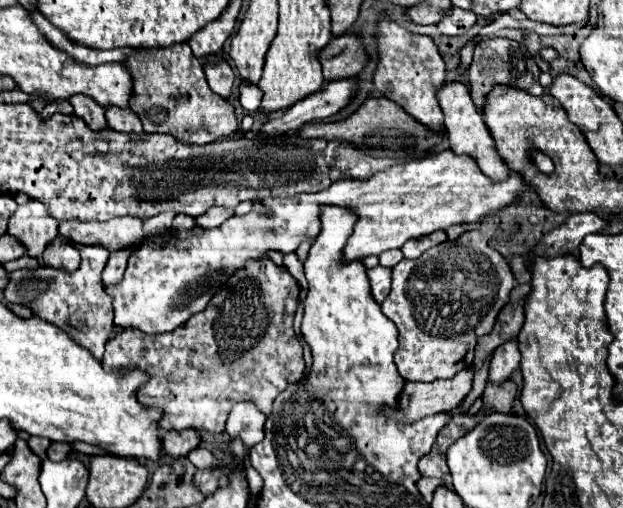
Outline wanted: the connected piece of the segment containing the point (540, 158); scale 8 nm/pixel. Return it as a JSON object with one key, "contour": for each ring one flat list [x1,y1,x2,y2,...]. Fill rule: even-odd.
{"contour":[[532,151,530,155,532,155,536,167,538,167,542,173,552,173,552,167,554,167,554,165,552,165,552,161,550,161,544,153,540,153,540,151]]}

